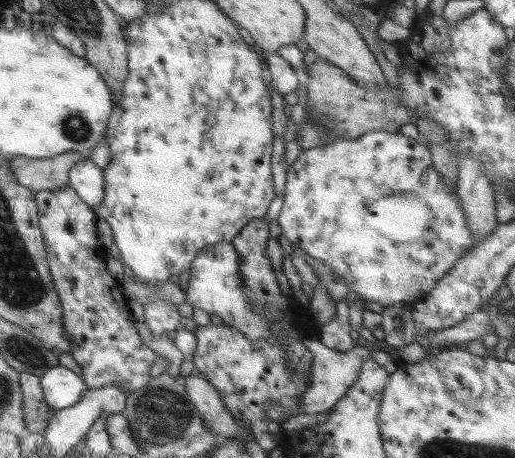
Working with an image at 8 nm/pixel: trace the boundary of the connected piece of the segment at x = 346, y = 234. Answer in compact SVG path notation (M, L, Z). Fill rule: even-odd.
M371 131L364 134L360 139L340 140L326 146L318 146L301 152L298 160L288 168L285 199L277 221L282 234L286 236L292 245L298 246L308 254L312 254L312 258L316 258L324 264L328 262L328 266L334 272L342 274L340 278L345 280L348 288L358 292L363 299L378 302L383 307L390 307L399 303L404 305L417 302L427 295L431 288L434 288L434 285L450 271L456 260L474 247L470 228L466 226L464 208L462 208L462 202L457 196L457 190L448 188L448 184L442 182L442 177L438 175L438 172L432 166L429 149L418 141L404 136L399 131L396 133Z

